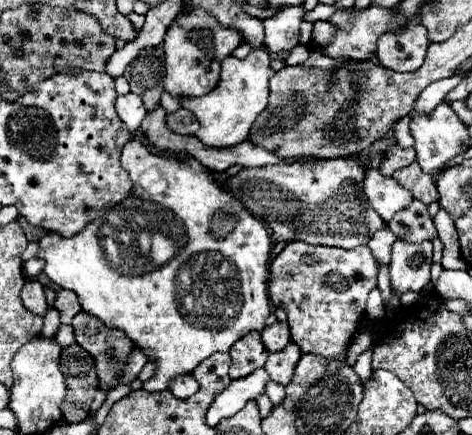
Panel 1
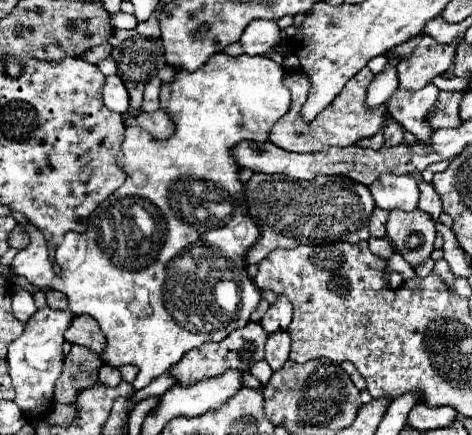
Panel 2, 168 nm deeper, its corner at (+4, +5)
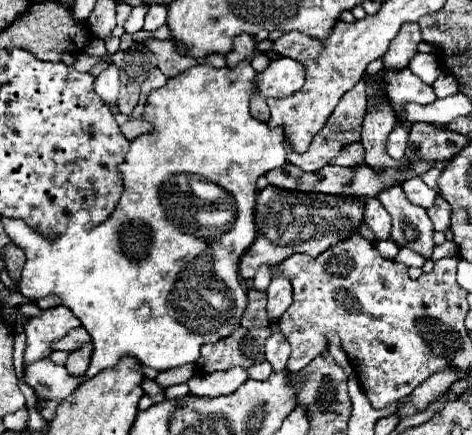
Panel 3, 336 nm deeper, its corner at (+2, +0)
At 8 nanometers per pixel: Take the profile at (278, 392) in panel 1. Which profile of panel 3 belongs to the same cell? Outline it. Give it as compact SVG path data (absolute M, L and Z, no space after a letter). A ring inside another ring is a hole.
M266 361L256 363L256 365L252 365L252 367L248 369L248 377L250 377L250 379L258 379L258 381L268 379L270 373L272 373L272 365L268 365Z

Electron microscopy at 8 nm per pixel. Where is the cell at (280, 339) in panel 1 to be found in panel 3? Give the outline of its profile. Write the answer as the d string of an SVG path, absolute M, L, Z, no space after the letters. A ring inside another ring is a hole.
M274 275L266 293L268 293L268 317L270 319L280 319L280 315L292 303L292 285L290 285L290 281L284 275Z

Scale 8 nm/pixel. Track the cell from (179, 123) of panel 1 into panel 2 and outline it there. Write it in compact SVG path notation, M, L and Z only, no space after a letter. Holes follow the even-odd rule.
M156 110L156 112L140 112L138 116L132 116L124 122L126 126L140 126L144 128L148 134L152 134L154 138L166 138L170 134L174 134L174 122L172 118L166 116L164 110Z

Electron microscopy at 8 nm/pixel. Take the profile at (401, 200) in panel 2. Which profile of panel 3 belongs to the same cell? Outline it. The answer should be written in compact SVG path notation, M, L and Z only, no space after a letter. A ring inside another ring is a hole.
M412 177L412 179L408 179L408 181L404 181L404 193L406 193L406 197L412 201L412 203L416 203L416 205L420 205L420 207L424 207L424 209L428 209L428 207L432 207L434 205L434 199L436 199L436 191L434 189L430 189L420 177Z

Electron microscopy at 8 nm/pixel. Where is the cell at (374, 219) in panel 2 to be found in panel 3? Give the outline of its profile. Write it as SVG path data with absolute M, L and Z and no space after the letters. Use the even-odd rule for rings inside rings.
M376 197L366 199L366 211L364 211L364 223L374 231L376 239L390 239L390 215L382 207L382 203Z

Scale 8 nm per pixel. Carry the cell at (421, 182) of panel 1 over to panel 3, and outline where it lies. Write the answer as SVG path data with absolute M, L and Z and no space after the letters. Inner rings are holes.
M438 195L434 207L428 209L428 217L430 217L432 223L434 223L434 231L446 231L446 229L450 227L450 213L452 213L452 211L450 211L448 203Z

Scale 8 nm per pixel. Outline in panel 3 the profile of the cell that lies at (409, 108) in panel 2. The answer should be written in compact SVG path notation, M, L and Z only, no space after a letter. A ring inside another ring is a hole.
M386 69L384 71L386 81L386 93L390 101L394 103L396 111L400 111L406 103L420 103L428 105L436 101L436 93L430 85L426 85L422 79L412 75L410 69Z

